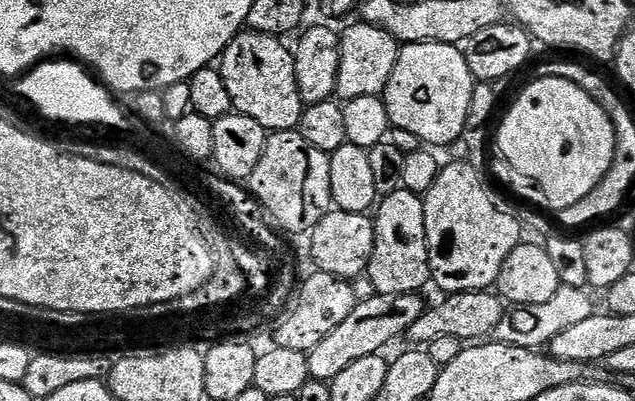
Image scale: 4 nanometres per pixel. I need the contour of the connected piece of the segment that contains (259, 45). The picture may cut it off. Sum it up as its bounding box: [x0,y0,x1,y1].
[218,31,306,133]

